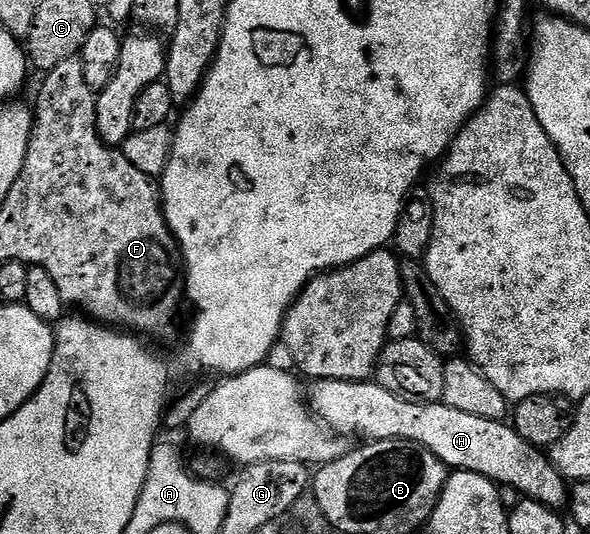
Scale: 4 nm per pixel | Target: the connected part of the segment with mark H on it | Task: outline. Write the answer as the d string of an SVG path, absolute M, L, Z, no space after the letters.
M312 380L310 385L309 407L314 416L328 430L336 434L344 433L339 434L344 438L356 433L363 437L359 439L364 442L412 441L433 451L433 455L437 455L437 459L441 459L448 470L473 471L498 486L513 487L526 500L548 505L556 511L568 504L567 478L560 475L550 456L540 446L521 439L519 432L506 420L480 419L478 415L465 415L465 411L453 411L453 407L442 403L424 405L422 401L407 401L370 380Z

